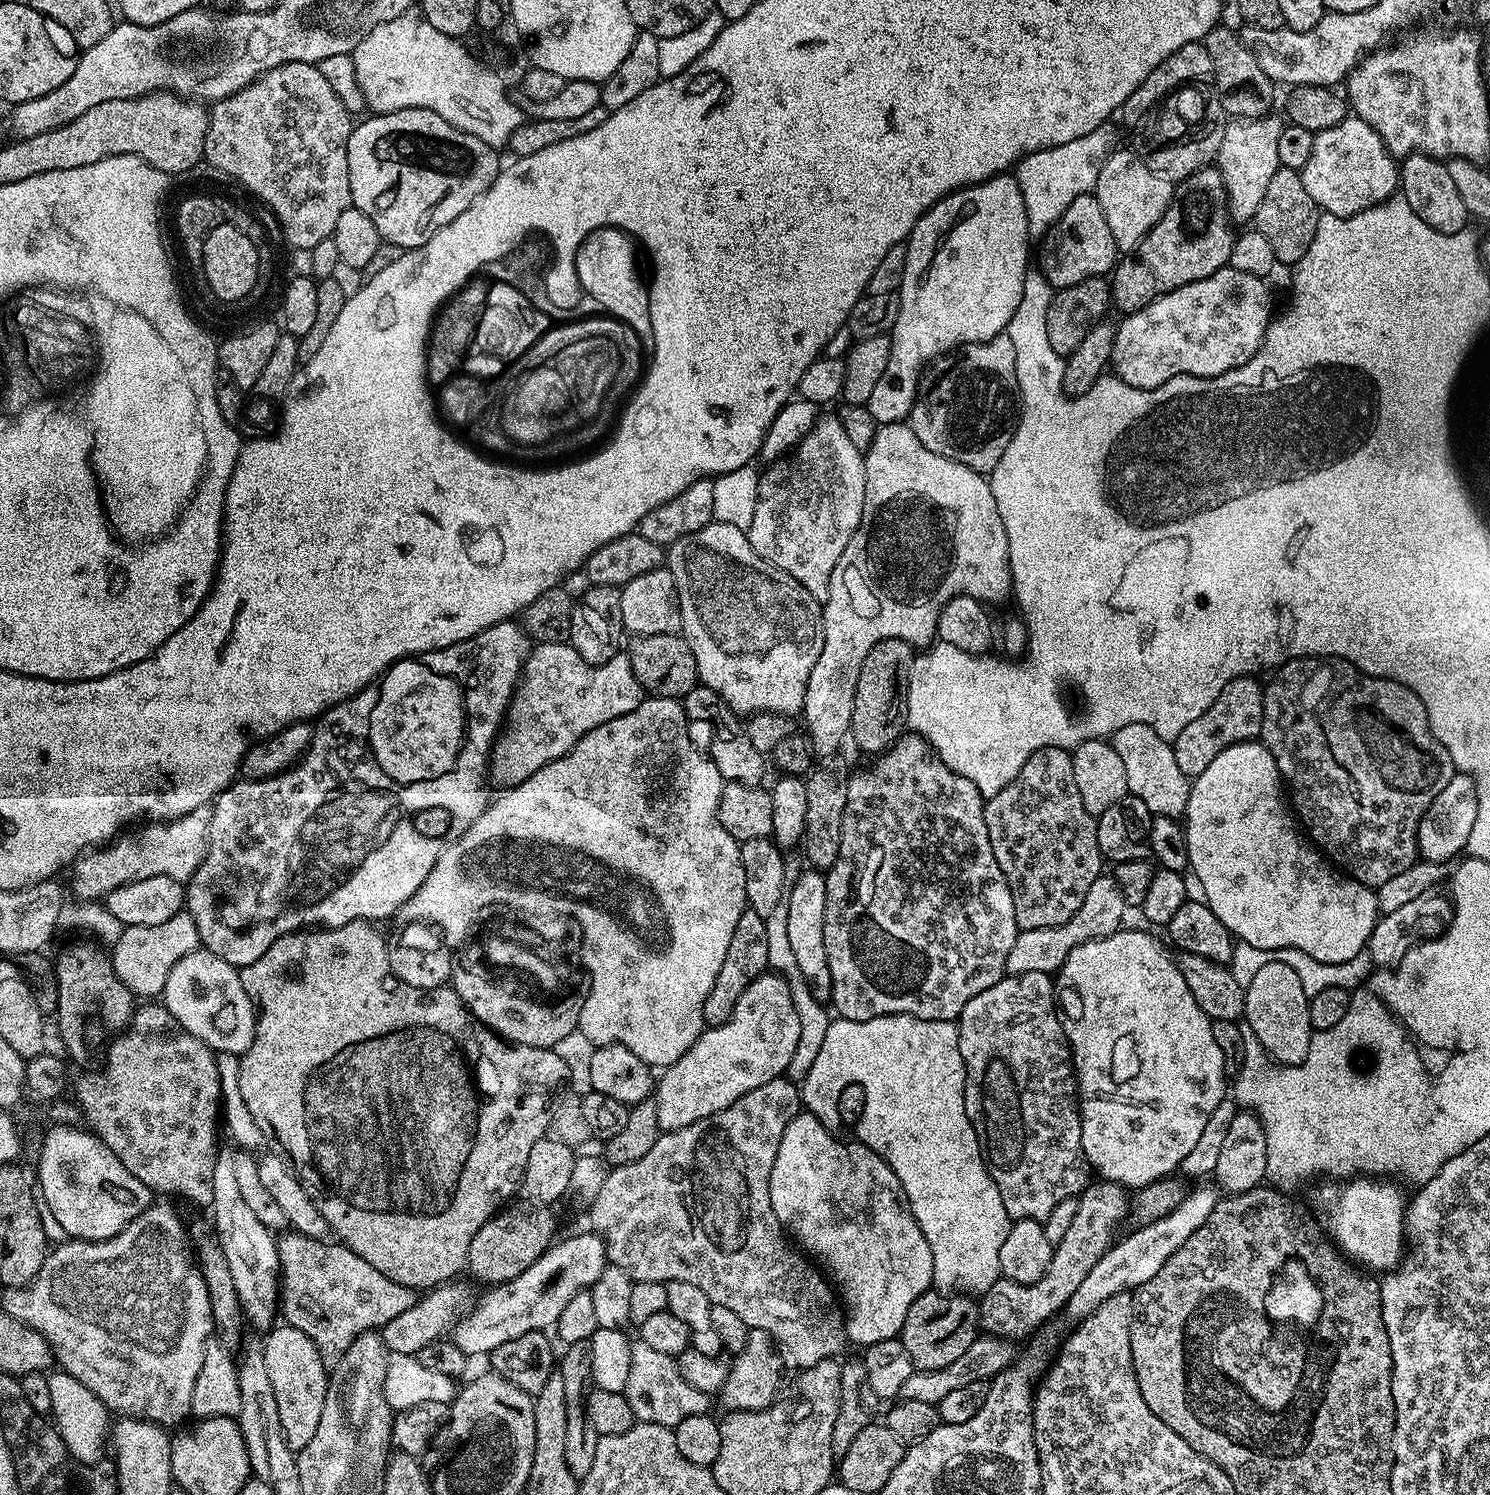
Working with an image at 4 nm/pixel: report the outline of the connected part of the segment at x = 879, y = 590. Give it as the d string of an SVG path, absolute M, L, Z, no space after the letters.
M907 423L882 424L876 429L874 442L864 453L866 466L866 498L862 506L862 518L858 530L850 538L846 550L842 550L842 558L838 558L838 566L834 566L834 574L830 574L830 590L828 597L822 602L824 610L824 641L822 654L818 654L818 662L814 662L814 670L810 672L810 682L806 684L806 698L802 719L808 729L806 735L812 742L813 753L820 758L832 758L837 755L840 743L846 740L852 727L854 714L854 690L858 686L858 670L862 670L862 662L866 662L866 654L878 642L886 638L898 638L911 644L913 649L924 650L937 639L936 627L940 612L950 602L952 596L969 596L985 605L1000 604L1012 596L1012 567L1008 557L1008 539L1006 526L1002 526L1002 518L998 514L998 502L994 502L991 483L981 473L970 470L970 466L962 466L962 462L954 462L950 458L942 458L942 454L934 454L934 450L926 450L922 442L918 442L918 434Z

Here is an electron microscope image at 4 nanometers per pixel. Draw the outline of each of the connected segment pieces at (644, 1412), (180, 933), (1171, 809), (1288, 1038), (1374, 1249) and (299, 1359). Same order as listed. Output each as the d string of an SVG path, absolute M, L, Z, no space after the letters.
M639 1342L629 1347L629 1354L630 1372L623 1393L639 1423L657 1424L663 1428L674 1429L678 1422L682 1422L682 1418L690 1418L694 1414L705 1414L709 1411L709 1393L694 1390L694 1386L690 1386L690 1382L682 1378L673 1357Z
M182 910L159 926L125 927L116 944L111 945L110 955L114 974L132 991L133 997L156 998L163 993L170 970L174 970L174 966L178 966L186 954L200 947L200 935L194 926L194 918L188 911Z
M1131 724L1122 726L1110 737L1114 750L1118 750L1118 758L1126 765L1126 782L1131 795L1142 798L1153 816L1183 817L1188 805L1188 789L1190 777L1182 774L1178 766L1178 758L1174 758L1172 744L1158 738L1150 726Z
M1277 960L1266 963L1244 989L1243 1019L1250 1030L1254 1030L1269 1057L1281 1066L1301 1064L1310 1050L1313 1030L1310 1026L1309 999L1294 970Z
M1352 1178L1341 1184L1341 1188L1320 1192L1320 1208L1328 1215L1331 1243L1357 1265L1373 1268L1368 1269L1373 1273L1391 1273L1406 1252L1406 1196L1401 1185L1388 1178Z
M281 1323L265 1336L268 1337L263 1337L262 1347L266 1370L270 1373L270 1383L274 1385L274 1399L278 1401L278 1419L282 1421L282 1434L292 1449L299 1450L318 1431L329 1373L318 1346L302 1330Z

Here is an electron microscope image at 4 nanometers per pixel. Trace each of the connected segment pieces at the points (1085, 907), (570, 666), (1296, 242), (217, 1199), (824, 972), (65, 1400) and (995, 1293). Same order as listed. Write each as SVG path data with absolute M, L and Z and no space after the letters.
M1102 874L1090 886L1090 894L1086 894L1086 902L1078 909L1078 914L1070 918L1070 922L1062 922L1062 926L1046 926L1042 930L1017 931L1014 946L1006 958L1006 969L1013 976L1025 976L1035 972L1055 974L1066 962L1070 950L1074 946L1082 946L1091 940L1106 938L1110 934L1121 931L1126 913L1126 905L1122 898L1122 890L1118 890L1115 875Z
M536 644L529 651L528 661L512 695L512 704L502 725L502 731L492 745L492 755L488 762L487 775L497 784L497 789L507 790L526 782L530 774L542 770L550 762L565 756L583 736L590 734L594 726L602 722L611 722L622 714L630 714L640 705L642 689L632 669L627 655L621 654L610 658L605 664L588 664L578 654L578 650L567 644Z
M1280 168L1274 178L1270 178L1266 194L1262 194L1262 202L1254 217L1254 228L1262 234L1262 238L1266 238L1266 242L1270 242L1277 262L1294 266L1306 254L1320 218L1321 213L1314 198L1310 198L1306 186L1302 186L1299 171L1295 168Z
M220 1150L214 1166L213 1200L211 1223L216 1237L220 1240L222 1254L226 1254L226 1266L234 1278L234 1290L238 1290L240 1305L244 1307L244 1318L249 1325L268 1330L277 1323L280 1303L280 1259L276 1249L277 1237L273 1229L262 1226L242 1199L234 1179L234 1155L231 1151Z
M805 870L794 886L787 891L789 896L789 914L787 917L787 935L795 961L802 972L802 978L812 989L817 1001L827 1001L832 995L830 966L824 945L824 923L826 922L826 882L825 873L820 870Z
M63 1370L53 1371L48 1376L48 1381L52 1407L50 1420L56 1433L62 1438L66 1450L72 1455L77 1465L99 1465L96 1463L103 1458L104 1451L109 1451L110 1448L110 1413L107 1406L101 1402L98 1394L94 1394L94 1390L82 1386L78 1378L66 1374Z
M1101 1179L1089 1183L1078 1197L1078 1214L1074 1214L1074 1222L1070 1230L1066 1230L1066 1238L1053 1247L1052 1261L1046 1274L1033 1284L1019 1284L1001 1278L979 1297L981 1329L992 1336L1016 1340L1019 1336L1030 1335L1055 1312L1056 1315L1063 1313L1066 1302L1070 1302L1070 1294L1078 1290L1086 1274L1090 1274L1098 1260L1112 1247L1112 1227L1119 1222L1123 1212L1125 1215L1129 1204L1130 1192L1124 1185Z

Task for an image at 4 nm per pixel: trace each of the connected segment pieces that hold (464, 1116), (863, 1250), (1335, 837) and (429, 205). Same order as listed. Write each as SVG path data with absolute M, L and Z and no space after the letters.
M355 920L354 922L346 922L337 928L289 932L286 936L278 937L274 946L270 946L270 950L266 950L266 954L262 954L262 958L258 958L258 962L250 962L239 969L242 986L246 990L246 994L252 999L258 1015L256 1018L256 1037L252 1039L252 1045L240 1056L238 1083L242 1090L243 1101L246 1102L251 1117L257 1123L258 1130L264 1135L265 1141L272 1143L273 1140L277 1144L273 1145L288 1157L292 1167L302 1177L306 1194L310 1194L314 1206L318 1206L318 1214L322 1214L322 1218L326 1218L331 1235L344 1247L354 1250L354 1254L358 1254L358 1258L366 1258L366 1262L370 1262L370 1266L374 1266L374 1270L386 1274L386 1278L390 1278L407 1288L431 1290L440 1287L442 1284L455 1281L459 1277L456 1275L467 1269L467 1254L469 1253L470 1242L473 1241L475 1234L478 1233L478 1230L481 1230L487 1220L491 1219L517 1195L515 1192L521 1191L524 1171L526 1170L526 1158L530 1158L530 1149L534 1146L534 1142L538 1142L543 1136L549 1135L548 1123L552 1120L552 1099L569 1083L568 1071L566 1070L566 1062L562 1062L562 1058L558 1058L558 1054L553 1049L513 1044L505 1040L504 1037L489 1032L483 1024L472 1019L472 1013L464 1005L462 998L458 998L458 994L450 986L433 988L429 994L425 989L415 988L399 980L390 966L385 937L380 937L372 928L375 927L367 920Z
M808 1110L801 1111L786 1126L782 1142L778 1142L774 1170L770 1170L770 1206L774 1206L785 1233L815 1257L826 1272L828 1267L827 1275L846 1309L845 1337L859 1346L894 1340L900 1335L906 1314L910 1314L910 1306L932 1288L934 1258L930 1258L926 1234L922 1234L894 1170L865 1144L843 1144L828 1133L828 1126Z
M1314 656L1288 660L1280 665L1273 676L1276 677L1264 684L1264 709L1262 710L1262 730L1258 737L1259 743L1268 748L1270 754L1274 754L1274 762L1278 762L1283 787L1290 797L1291 807L1307 839L1337 869L1343 870L1353 880L1366 885L1367 888L1378 889L1382 886L1382 882L1390 882L1390 878L1394 878L1396 874L1402 874L1402 870L1417 863L1416 823L1422 818L1422 814L1426 814L1430 802L1434 802L1434 798L1442 794L1446 782L1450 782L1450 778L1454 775L1448 751L1436 741L1428 729L1428 719L1422 702L1409 688L1398 682L1383 680L1380 676L1365 676L1363 672L1359 672L1357 668L1342 660Z
M407 108L369 117L353 127L348 143L352 207L362 210L362 214L378 226L381 241L399 248L407 250L430 242L442 226L454 222L462 210L490 190L502 167L502 161L496 157L499 156L497 149L486 146L486 142L474 138L474 134L450 126L446 118L434 114L429 108Z

